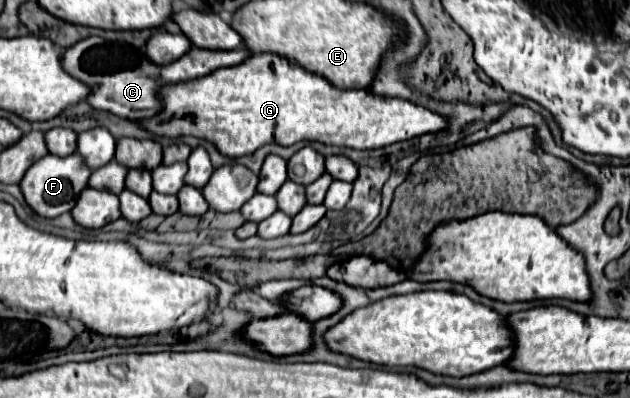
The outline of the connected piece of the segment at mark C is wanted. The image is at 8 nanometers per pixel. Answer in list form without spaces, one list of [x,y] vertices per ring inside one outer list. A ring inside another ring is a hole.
[[[90,36],[86,40],[80,40],[72,48],[64,52],[64,70],[82,80],[84,84],[92,86],[92,94],[88,96],[90,106],[98,110],[108,110],[120,118],[126,120],[144,120],[150,116],[156,116],[156,112],[162,112],[162,102],[160,102],[160,88],[164,84],[178,84],[194,78],[202,78],[218,68],[224,66],[236,66],[246,60],[252,52],[248,48],[238,48],[238,50],[204,50],[204,48],[192,48],[186,52],[180,60],[158,66],[150,62],[150,58],[144,54],[142,48],[134,48],[126,42],[108,42],[100,36]]]

